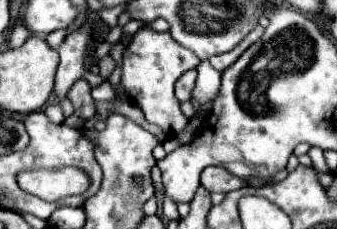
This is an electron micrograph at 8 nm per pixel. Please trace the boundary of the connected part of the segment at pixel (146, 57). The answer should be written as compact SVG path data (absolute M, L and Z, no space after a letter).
M143 28L133 34L131 42L123 52L121 84L127 88L131 100L143 110L145 120L149 124L159 126L167 136L177 136L183 132L189 120L183 116L179 108L179 100L173 94L173 86L185 70L197 66L199 60L195 58L195 54L191 54L191 50L175 42L169 32L155 32Z

